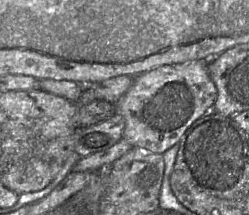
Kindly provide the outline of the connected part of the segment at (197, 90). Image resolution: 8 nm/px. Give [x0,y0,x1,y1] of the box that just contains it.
[115,60,217,154]

